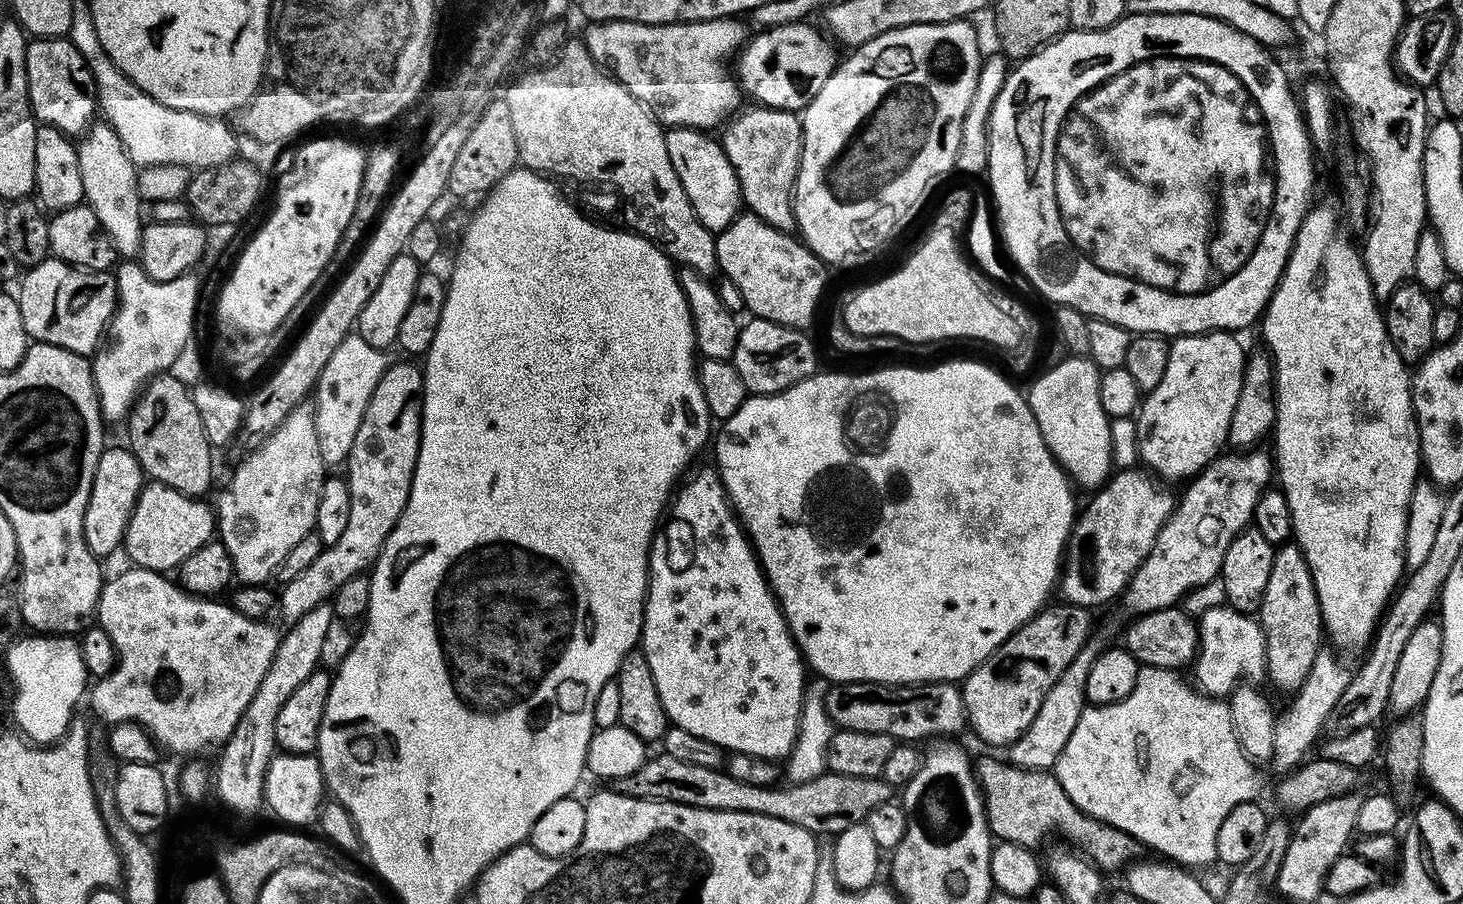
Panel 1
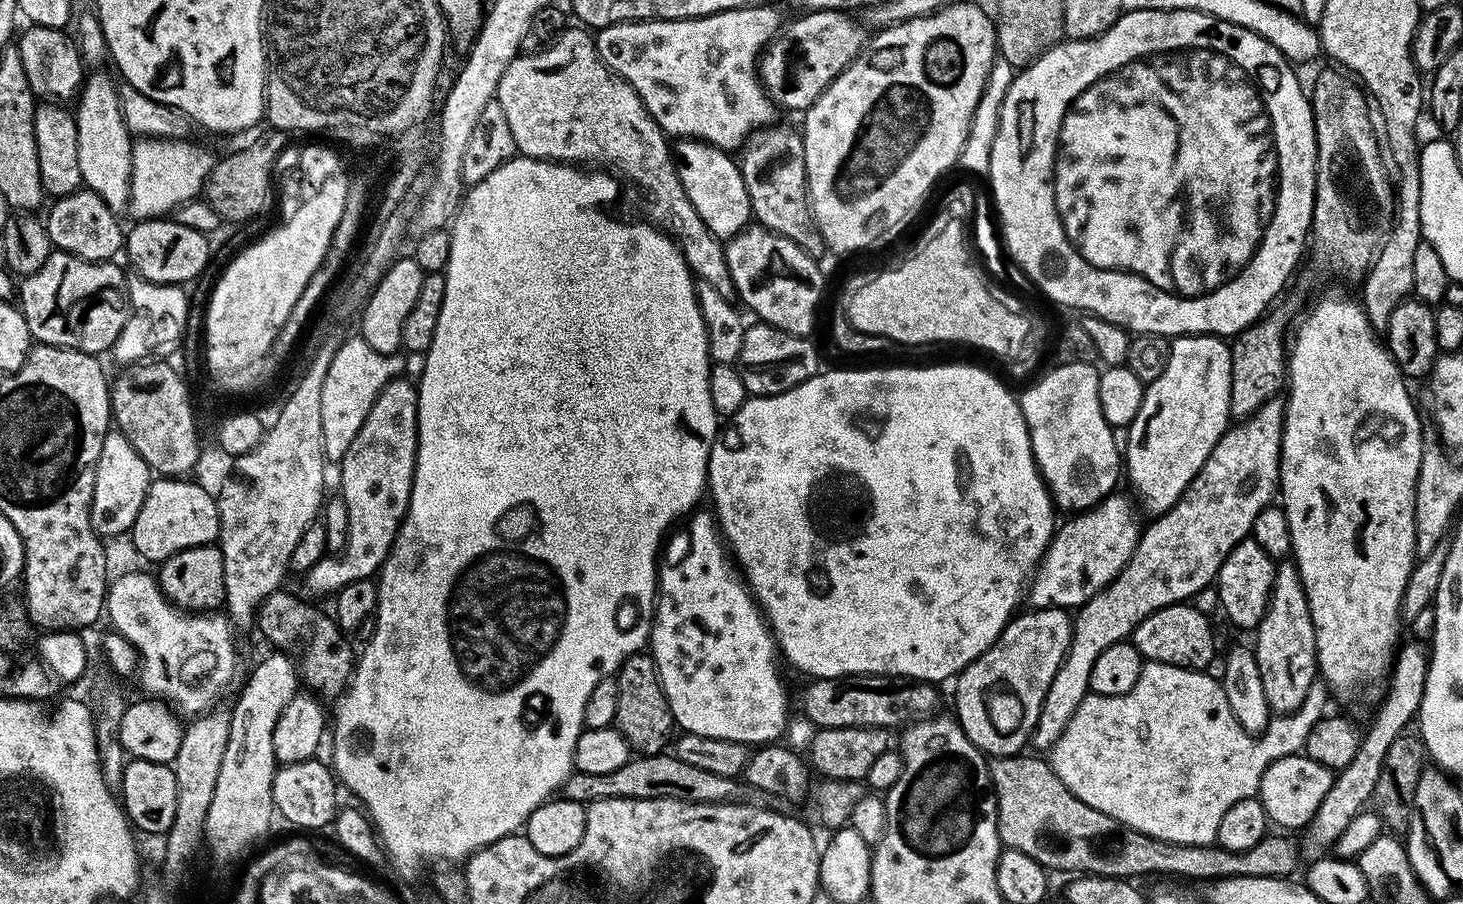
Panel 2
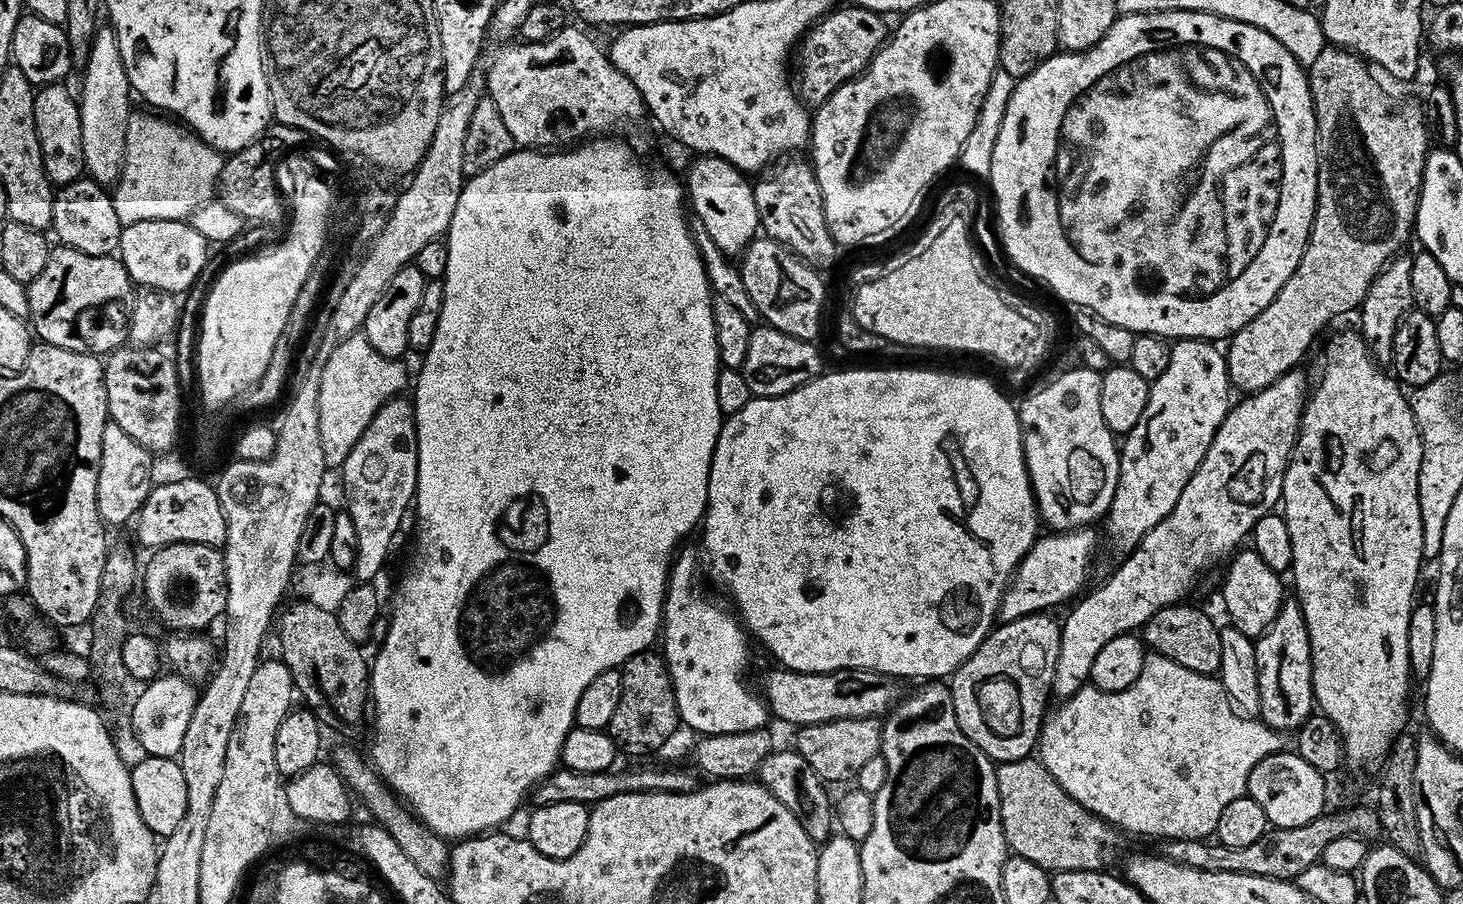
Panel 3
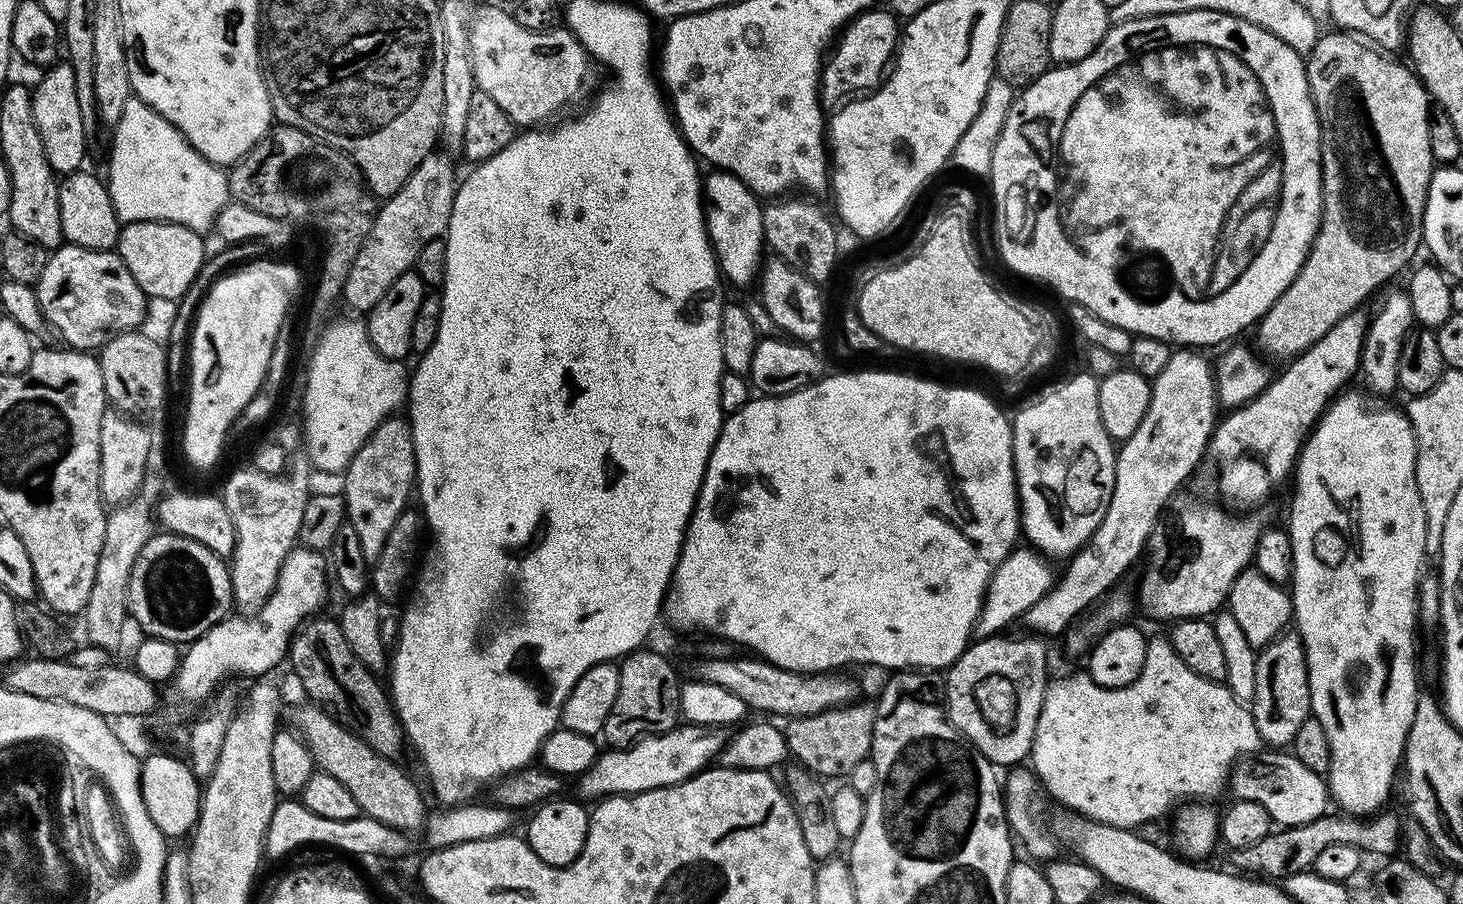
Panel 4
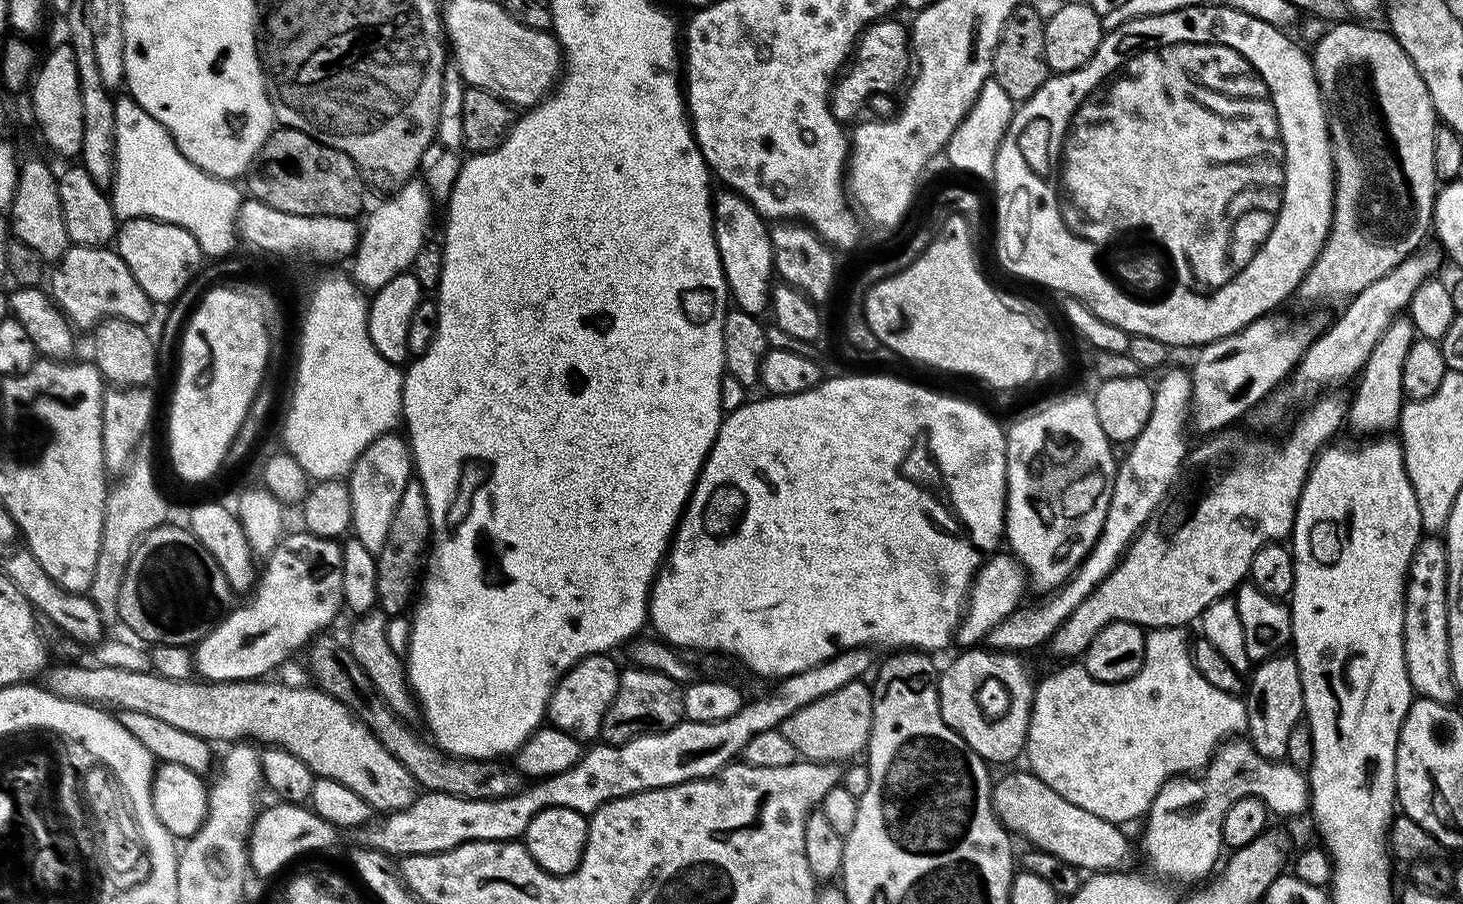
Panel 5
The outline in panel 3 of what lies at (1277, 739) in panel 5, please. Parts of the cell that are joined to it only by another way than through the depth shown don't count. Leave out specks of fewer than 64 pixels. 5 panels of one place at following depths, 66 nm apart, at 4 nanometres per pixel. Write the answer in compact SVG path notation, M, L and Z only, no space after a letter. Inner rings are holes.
M1285 599L1278 618L1255 641L1258 662L1259 719L1269 728L1281 733L1291 733L1302 726L1308 716L1313 715L1312 655L1310 634L1306 630L1300 601Z

